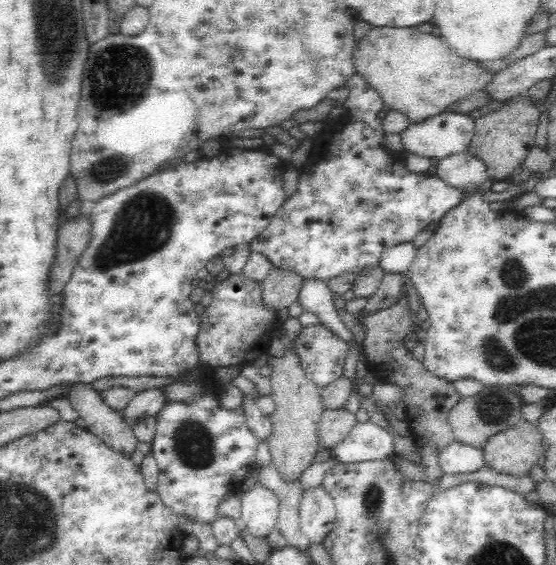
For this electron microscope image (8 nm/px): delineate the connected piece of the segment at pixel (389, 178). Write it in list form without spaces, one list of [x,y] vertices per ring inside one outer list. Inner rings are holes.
[[[354,72],[353,76],[350,77],[343,86],[344,89],[350,93],[347,100],[342,103],[343,108],[346,108],[346,114],[344,118],[340,120],[340,128],[336,130],[326,130],[326,134],[322,132],[322,140],[320,136],[314,140],[314,150],[310,152],[310,160],[300,168],[302,174],[300,174],[299,183],[297,190],[290,197],[288,197],[284,204],[279,208],[279,211],[272,217],[270,224],[257,236],[257,238],[251,242],[250,245],[240,245],[234,248],[230,256],[224,256],[224,266],[231,274],[241,274],[250,258],[251,252],[259,252],[266,260],[270,263],[271,268],[279,268],[286,272],[293,272],[297,274],[304,283],[308,280],[321,280],[328,284],[330,280],[344,276],[345,274],[362,274],[364,270],[368,268],[380,267],[380,258],[382,258],[382,252],[386,252],[388,248],[396,246],[396,244],[402,244],[404,242],[412,242],[423,228],[426,228],[432,221],[438,222],[448,209],[456,206],[461,201],[461,192],[450,188],[443,180],[440,180],[438,176],[426,176],[426,174],[410,174],[410,171],[406,170],[405,166],[402,166],[402,160],[394,160],[392,158],[392,151],[386,149],[384,145],[384,138],[386,138],[387,132],[382,126],[382,119],[378,118],[378,114],[382,112],[385,102],[377,94],[377,91],[368,84],[366,79],[358,72]]]

